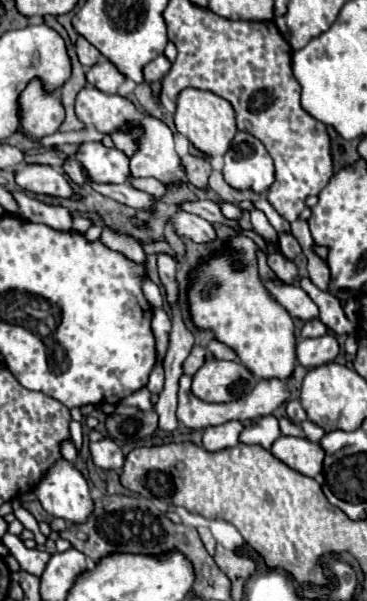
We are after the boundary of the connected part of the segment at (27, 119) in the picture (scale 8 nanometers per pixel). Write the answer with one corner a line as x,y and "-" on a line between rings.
33,78
19,94
19,122
21,128
33,138
51,136
59,130
65,110
55,92
45,90
39,78

